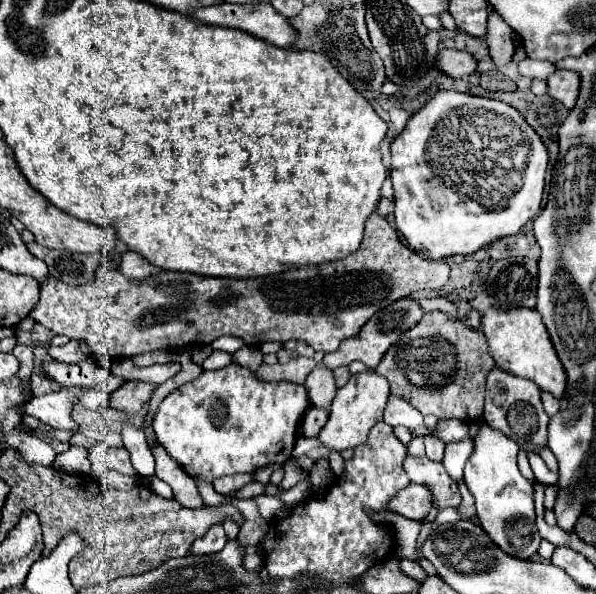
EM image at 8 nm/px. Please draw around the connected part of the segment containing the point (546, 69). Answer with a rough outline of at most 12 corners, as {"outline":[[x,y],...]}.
{"outline":[[525,58],[519,74],[545,80],[557,68],[547,60]]}

